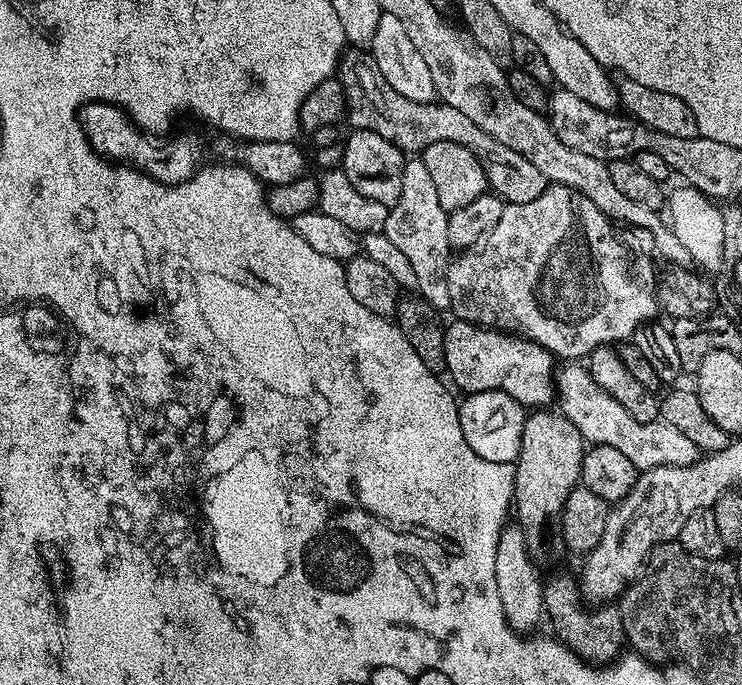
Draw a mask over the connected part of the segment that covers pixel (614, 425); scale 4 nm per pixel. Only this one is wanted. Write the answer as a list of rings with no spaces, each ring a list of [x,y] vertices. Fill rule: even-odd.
[[[564,362],[559,365],[554,376],[554,392],[558,397],[559,411],[578,426],[585,445],[605,444],[626,454],[634,462],[637,470],[657,468],[658,466],[686,466],[700,459],[702,453],[690,438],[686,438],[674,426],[663,422],[638,422],[606,390],[594,382],[587,367],[580,362]]]

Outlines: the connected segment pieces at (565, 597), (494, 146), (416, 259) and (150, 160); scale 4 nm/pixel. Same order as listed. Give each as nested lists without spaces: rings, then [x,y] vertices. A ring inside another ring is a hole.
[[[560,572],[549,580],[545,579],[543,586],[544,616],[552,619],[551,635],[566,645],[574,655],[588,664],[603,666],[612,663],[625,651],[624,627],[620,609],[615,603],[605,602],[599,606],[585,606],[582,603],[580,585],[573,573],[571,576],[568,572]]]
[[[351,46],[345,47],[344,52],[340,55],[338,79],[346,94],[346,106],[348,107],[346,120],[347,123],[352,123],[353,129],[374,130],[374,134],[382,134],[382,138],[386,138],[386,142],[394,142],[394,146],[398,146],[400,151],[405,154],[423,153],[424,148],[434,142],[458,142],[458,146],[466,146],[466,150],[470,150],[470,154],[474,154],[474,158],[478,158],[488,179],[489,189],[509,204],[532,202],[534,198],[538,198],[538,194],[542,194],[544,188],[548,187],[550,181],[542,174],[542,170],[538,170],[538,166],[526,162],[526,158],[522,158],[522,154],[518,154],[518,150],[510,150],[510,146],[498,142],[498,138],[494,138],[491,134],[486,134],[486,130],[482,130],[482,126],[476,125],[466,114],[454,110],[454,106],[443,102],[410,102],[410,98],[402,98],[402,94],[398,94],[398,90],[394,90],[394,86],[390,86],[390,82],[386,82],[386,78],[382,78],[375,62],[372,61],[371,51]]]
[[[405,159],[402,170],[402,194],[398,194],[398,202],[389,207],[383,233],[410,261],[416,279],[415,291],[437,310],[448,310],[452,307],[450,290],[446,286],[448,265],[454,255],[454,250],[448,245],[446,238],[448,214],[442,202],[438,202],[438,193],[434,190],[434,182],[430,179],[429,172],[426,171],[424,159]]]
[[[85,104],[79,114],[80,125],[84,128],[84,136],[88,139],[88,145],[93,148],[99,156],[109,161],[121,160],[121,165],[131,166],[137,172],[145,172],[150,178],[154,178],[163,184],[181,184],[190,177],[201,171],[204,160],[204,144],[196,132],[180,132],[177,136],[172,134],[149,134],[138,127],[132,117],[116,104]]]

